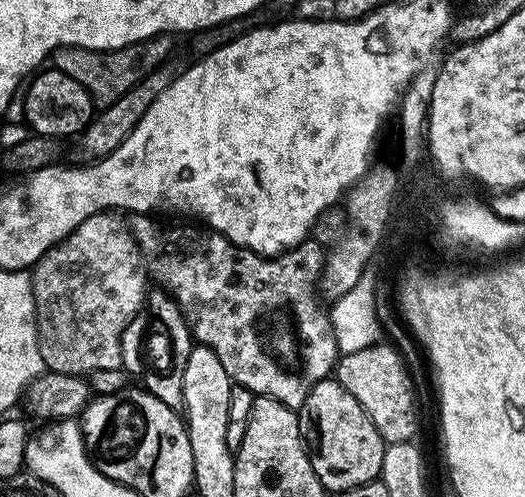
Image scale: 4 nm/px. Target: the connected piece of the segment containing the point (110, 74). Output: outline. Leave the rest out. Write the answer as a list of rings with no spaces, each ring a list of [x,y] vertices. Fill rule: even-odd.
[[[168,33],[155,35],[153,39],[143,39],[140,43],[131,43],[113,51],[99,51],[89,47],[60,47],[52,52],[50,63],[55,70],[66,73],[66,77],[74,77],[74,81],[78,81],[82,89],[86,89],[93,104],[103,109],[117,103],[122,96],[130,93],[130,89],[134,89],[134,85],[138,85],[147,75],[169,62],[172,39],[173,36]]]

